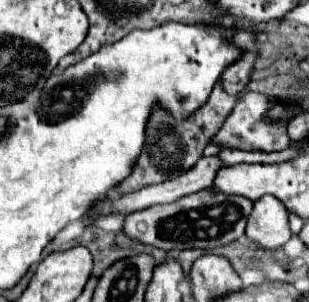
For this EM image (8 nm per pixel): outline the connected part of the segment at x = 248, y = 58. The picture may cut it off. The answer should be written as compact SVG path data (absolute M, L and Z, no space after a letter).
M244 51L240 55L240 59L234 61L232 65L228 65L226 71L222 73L222 87L230 95L240 93L248 85L248 81L250 81L250 73L254 69L254 63L256 63L256 53Z

